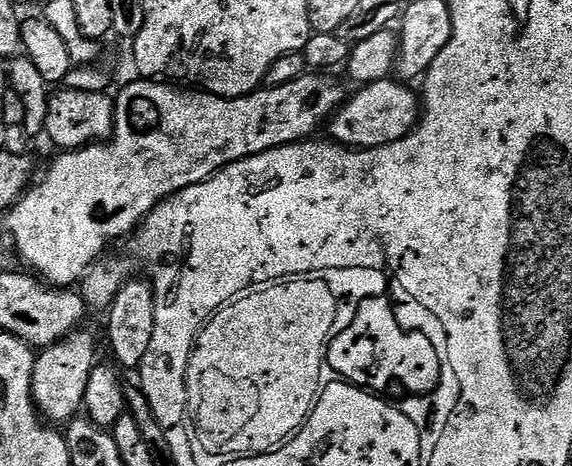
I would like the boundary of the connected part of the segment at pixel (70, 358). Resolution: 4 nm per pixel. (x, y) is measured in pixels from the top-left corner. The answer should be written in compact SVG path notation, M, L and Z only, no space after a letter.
M78 329L55 345L44 348L33 360L33 403L50 424L64 425L82 410L87 393L87 377L98 362L97 339L86 329Z

